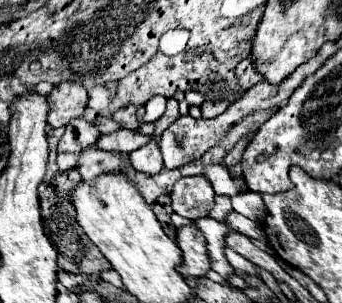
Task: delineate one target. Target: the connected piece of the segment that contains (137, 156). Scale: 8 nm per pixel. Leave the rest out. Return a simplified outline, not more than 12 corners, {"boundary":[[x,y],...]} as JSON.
{"boundary":[[158,142],[134,150],[130,162],[138,172],[164,168]]}

